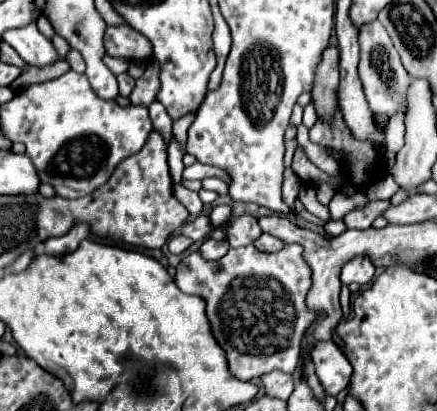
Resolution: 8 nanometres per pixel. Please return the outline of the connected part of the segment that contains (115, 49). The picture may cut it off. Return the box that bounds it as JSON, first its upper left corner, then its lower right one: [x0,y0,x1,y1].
[103,26,151,60]

